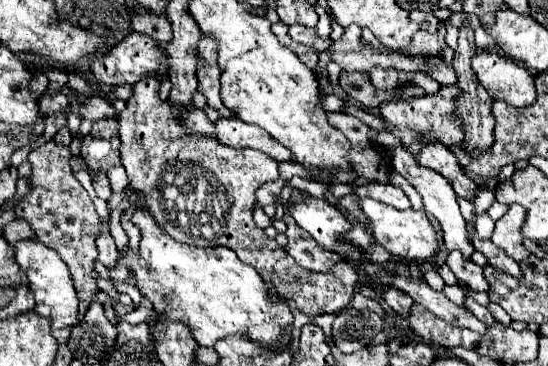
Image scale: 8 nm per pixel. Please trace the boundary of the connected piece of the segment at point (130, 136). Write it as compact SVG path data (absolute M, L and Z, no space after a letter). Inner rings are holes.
M150 76L146 80L136 82L132 86L134 94L126 102L126 110L120 112L120 120L118 120L118 124L120 124L118 132L120 132L120 140L122 140L120 156L122 156L122 166L126 168L126 174L128 174L128 190L132 192L132 196L128 198L130 206L122 212L120 222L122 222L124 232L130 238L130 250L136 254L138 244L140 244L140 230L132 224L130 218L136 210L148 210L154 216L154 220L158 222L158 226L164 228L174 240L178 240L182 244L206 246L212 242L212 244L234 250L244 264L254 266L264 280L268 280L276 286L276 292L280 298L292 300L307 316L334 314L334 312L344 310L350 304L350 300L356 292L356 284L360 280L360 274L348 262L340 264L332 272L312 272L308 268L300 268L296 264L296 260L292 260L292 256L288 256L288 252L276 240L268 238L264 234L264 230L258 228L252 220L252 212L254 212L254 204L256 204L254 192L264 182L278 178L278 162L272 160L268 154L252 150L252 148L238 150L238 148L220 144L216 138L192 134L190 130L186 130L186 126L174 114L174 106L168 100L162 100L158 96L160 86L162 86L160 76ZM138 192L142 192L144 198L140 198Z

